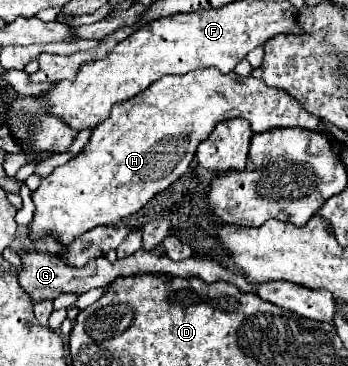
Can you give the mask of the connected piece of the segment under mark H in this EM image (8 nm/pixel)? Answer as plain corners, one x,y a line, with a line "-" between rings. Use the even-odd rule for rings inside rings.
205,67
199,71
189,71
179,77
177,75
161,77
141,95
117,103
111,109
111,115
105,121
101,121
99,127
93,129
91,141
85,145
85,149
65,165
53,169
51,175
41,179
39,189
33,191
33,203
37,209
33,221
27,227
29,239
35,241
43,237
53,237
61,245
69,245
73,243
73,239
77,239
79,235
97,225
115,225
119,219
137,213
155,193
167,189
173,181
177,181
183,173
187,173
197,145
209,137
209,133
219,121
235,117
247,119
253,127
253,133
263,133
275,127
303,127
331,135
325,123
317,119
317,115
309,115
309,111
305,111
305,107
301,107
297,99
287,95
287,91
267,87
263,79
255,79
253,75
245,77
243,81
233,71
225,75
213,67
209,69

